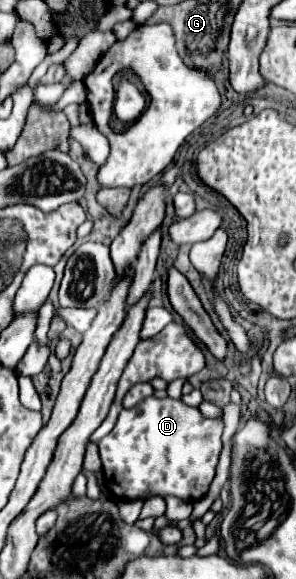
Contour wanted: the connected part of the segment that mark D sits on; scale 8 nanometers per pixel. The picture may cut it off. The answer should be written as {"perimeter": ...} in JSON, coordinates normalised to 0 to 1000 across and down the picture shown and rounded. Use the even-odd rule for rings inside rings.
{"perimeter":[[[486,689],[446,706],[412,706],[385,741],[331,765],[345,813],[365,820],[365,845],[392,862],[500,862],[500,858],[608,858],[622,865],[669,865],[703,851],[723,827],[757,731],[743,724],[696,724],[669,703],[635,703],[601,689]]]}

